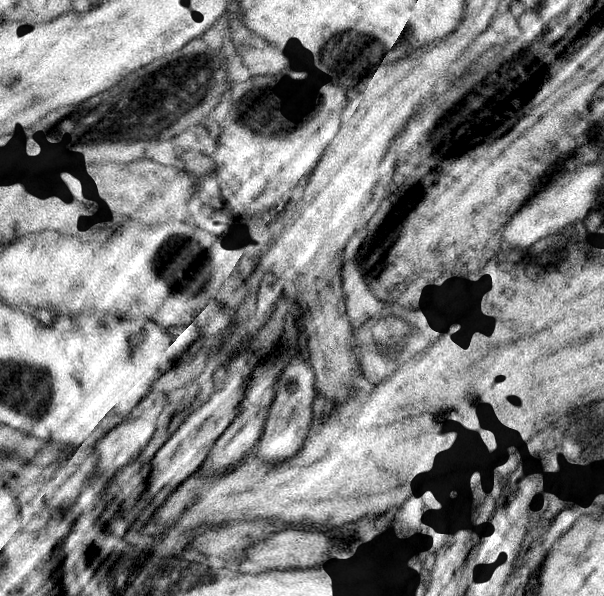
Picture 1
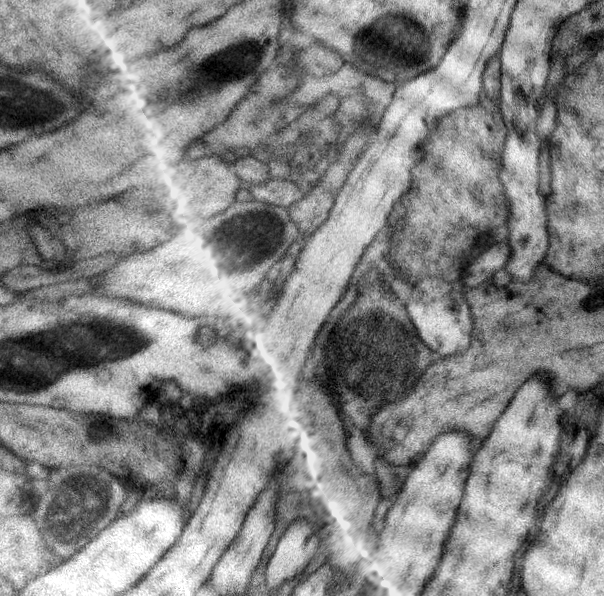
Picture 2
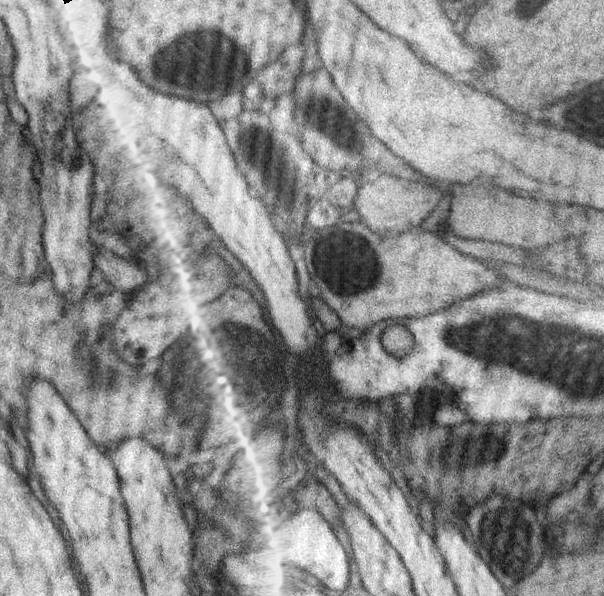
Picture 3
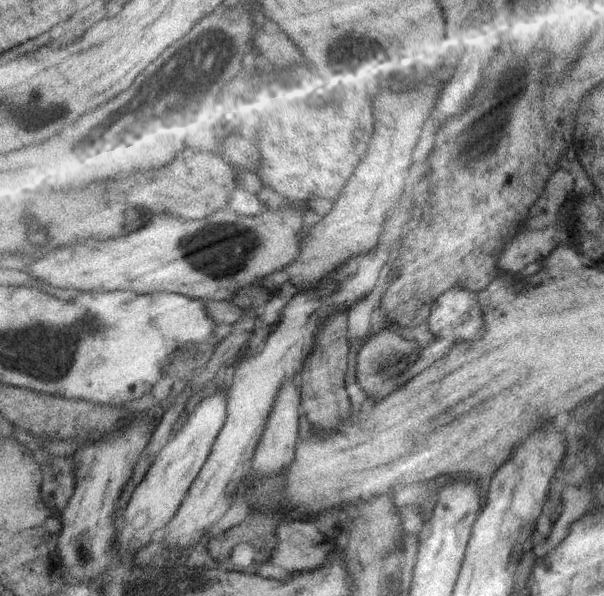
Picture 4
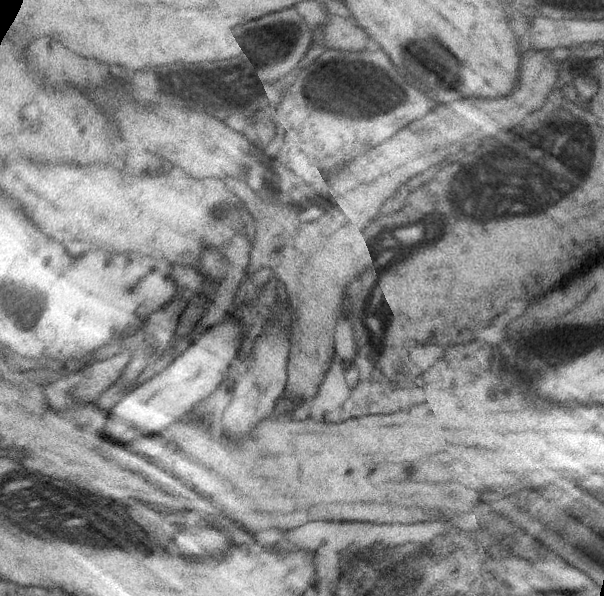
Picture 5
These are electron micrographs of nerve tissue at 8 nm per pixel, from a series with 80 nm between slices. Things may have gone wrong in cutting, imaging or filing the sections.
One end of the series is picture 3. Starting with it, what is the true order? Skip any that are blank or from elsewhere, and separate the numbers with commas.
3, 2, 4, 1, 5

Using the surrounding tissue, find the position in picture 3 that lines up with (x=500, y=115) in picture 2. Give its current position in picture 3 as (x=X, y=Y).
(x=76, y=110)

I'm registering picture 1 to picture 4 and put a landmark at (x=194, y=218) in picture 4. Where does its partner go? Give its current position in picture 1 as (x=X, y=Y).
(x=163, y=229)

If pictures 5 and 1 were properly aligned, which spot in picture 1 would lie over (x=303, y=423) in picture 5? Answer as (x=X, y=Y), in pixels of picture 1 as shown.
(x=347, y=395)

